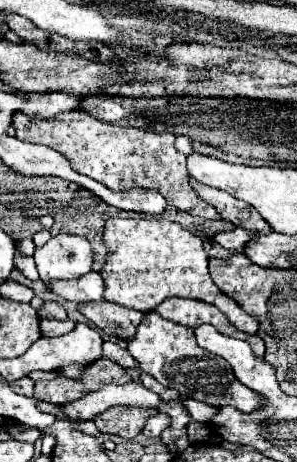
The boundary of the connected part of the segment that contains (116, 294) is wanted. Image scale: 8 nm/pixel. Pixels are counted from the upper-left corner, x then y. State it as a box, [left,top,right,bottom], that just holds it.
[101,217,257,333]

